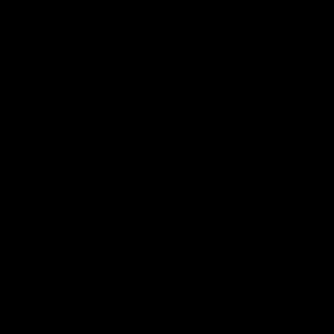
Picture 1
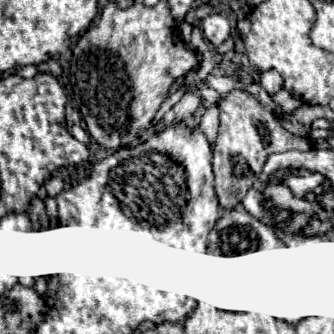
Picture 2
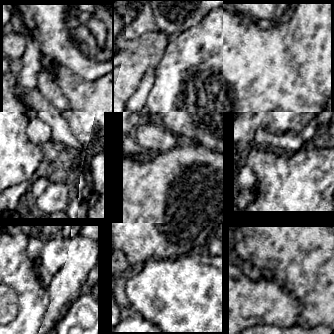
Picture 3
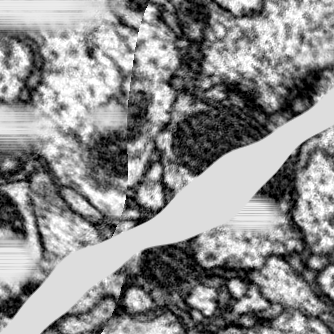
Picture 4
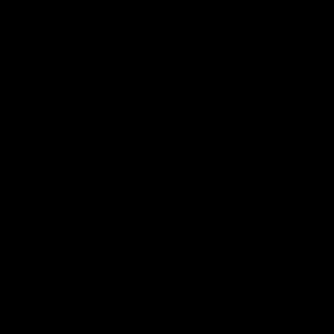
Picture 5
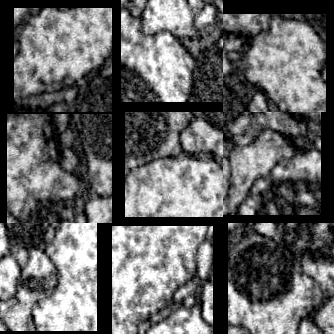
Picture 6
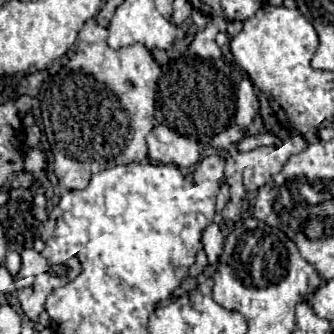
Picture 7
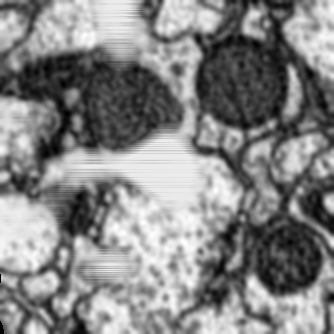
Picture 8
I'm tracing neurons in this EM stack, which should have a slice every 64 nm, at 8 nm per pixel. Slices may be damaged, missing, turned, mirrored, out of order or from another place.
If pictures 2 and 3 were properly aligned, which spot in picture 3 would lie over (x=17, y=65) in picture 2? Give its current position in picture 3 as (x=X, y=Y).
(x=250, y=278)

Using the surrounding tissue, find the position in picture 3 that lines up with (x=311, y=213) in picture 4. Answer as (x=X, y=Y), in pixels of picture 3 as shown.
(x=158, y=276)

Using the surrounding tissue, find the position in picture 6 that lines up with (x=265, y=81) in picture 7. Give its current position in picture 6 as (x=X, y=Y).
(x=279, y=97)

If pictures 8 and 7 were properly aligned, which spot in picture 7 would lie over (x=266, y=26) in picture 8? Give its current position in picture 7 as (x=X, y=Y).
(x=222, y=43)

